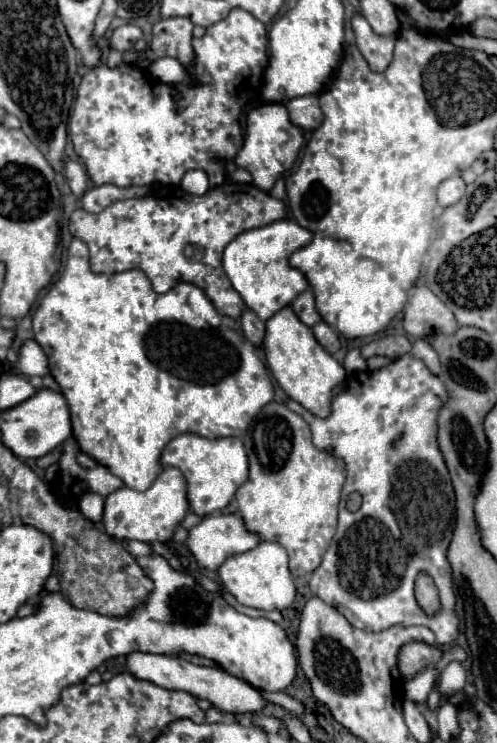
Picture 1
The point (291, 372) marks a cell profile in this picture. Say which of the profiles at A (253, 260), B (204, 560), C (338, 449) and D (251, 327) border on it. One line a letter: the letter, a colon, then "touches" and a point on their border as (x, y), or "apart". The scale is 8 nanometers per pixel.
A: touches (277, 311)
B: apart
C: touches (310, 410)
D: touches (263, 335)

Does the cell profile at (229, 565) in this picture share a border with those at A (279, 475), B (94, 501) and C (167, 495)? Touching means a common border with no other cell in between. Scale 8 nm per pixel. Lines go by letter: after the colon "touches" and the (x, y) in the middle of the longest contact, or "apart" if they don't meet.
A: touches (286, 553)
B: apart
C: apart

